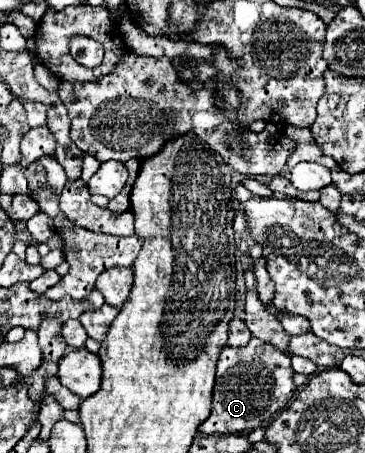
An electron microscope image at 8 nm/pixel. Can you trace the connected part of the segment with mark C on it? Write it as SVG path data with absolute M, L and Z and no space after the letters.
M252 338L244 348L222 348L216 372L212 414L200 424L200 432L234 434L266 426L268 420L272 420L276 412L284 410L294 398L296 386L292 382L292 376L294 370L290 366L290 356L278 352L276 348L258 338Z

